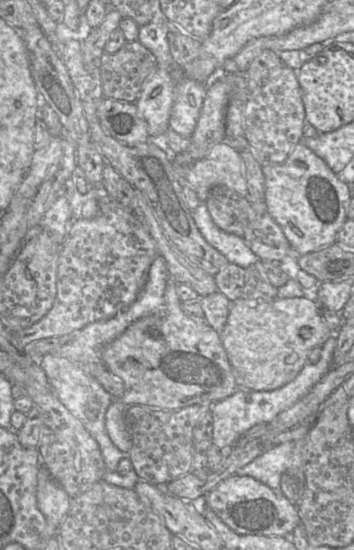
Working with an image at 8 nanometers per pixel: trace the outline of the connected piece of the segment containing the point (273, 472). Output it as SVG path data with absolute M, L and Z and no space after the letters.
M289 441L265 449L250 463L238 469L236 474L251 476L276 493L282 493L281 476L289 468L294 443Z

